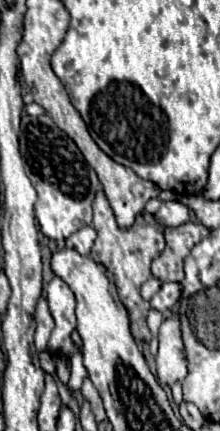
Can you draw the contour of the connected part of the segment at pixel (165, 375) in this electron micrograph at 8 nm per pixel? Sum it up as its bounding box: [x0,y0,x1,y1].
[156,316,186,386]

